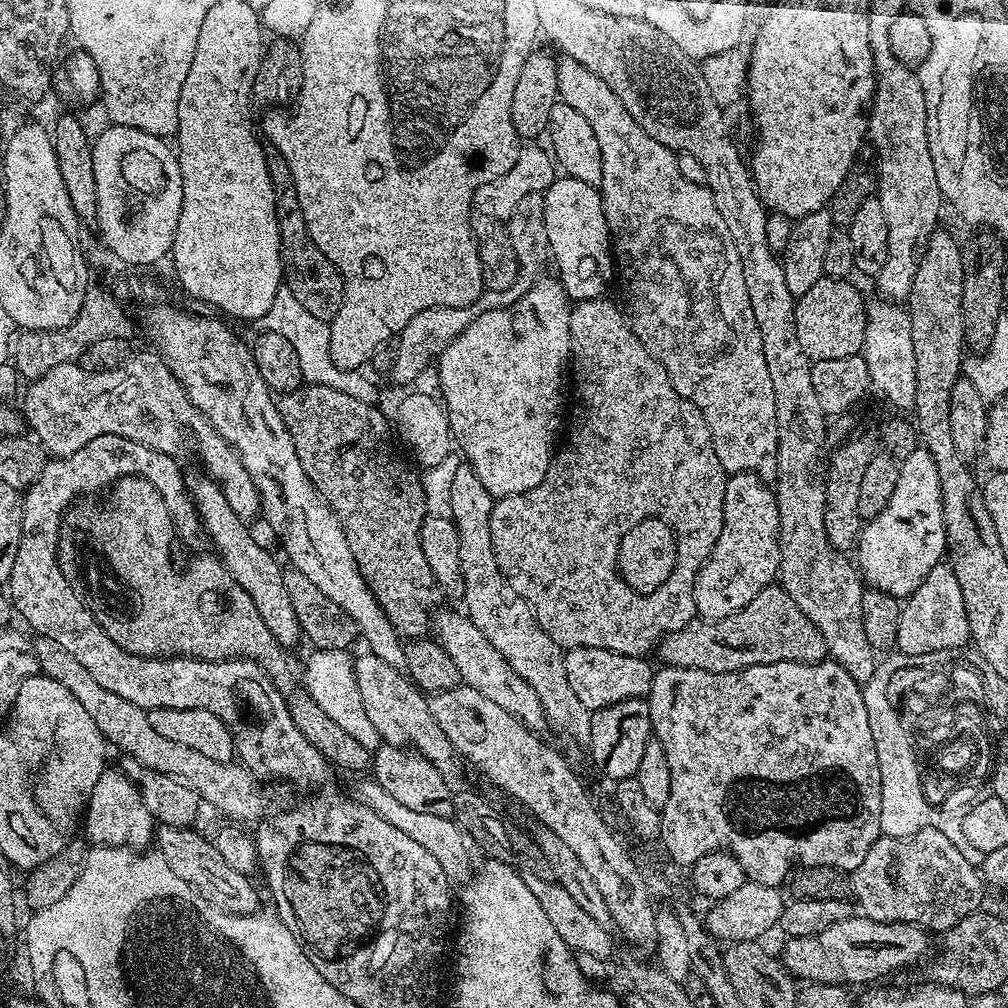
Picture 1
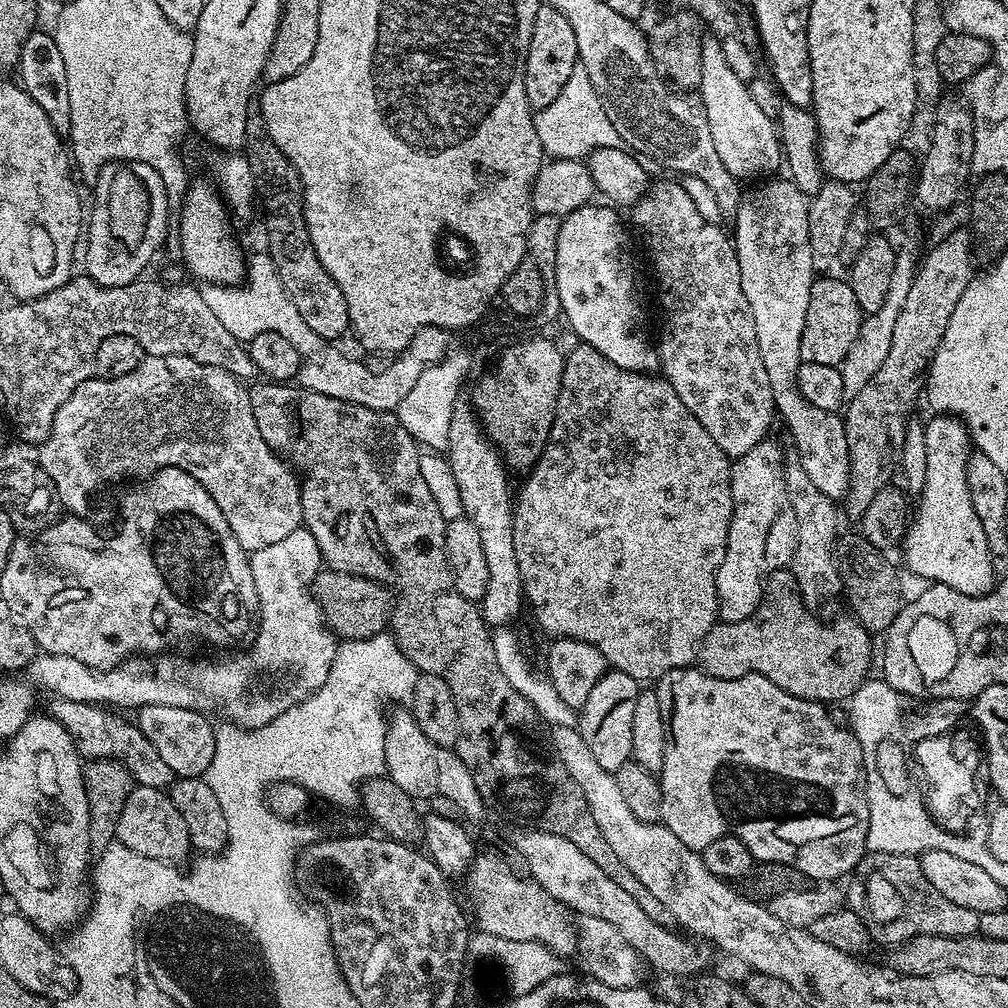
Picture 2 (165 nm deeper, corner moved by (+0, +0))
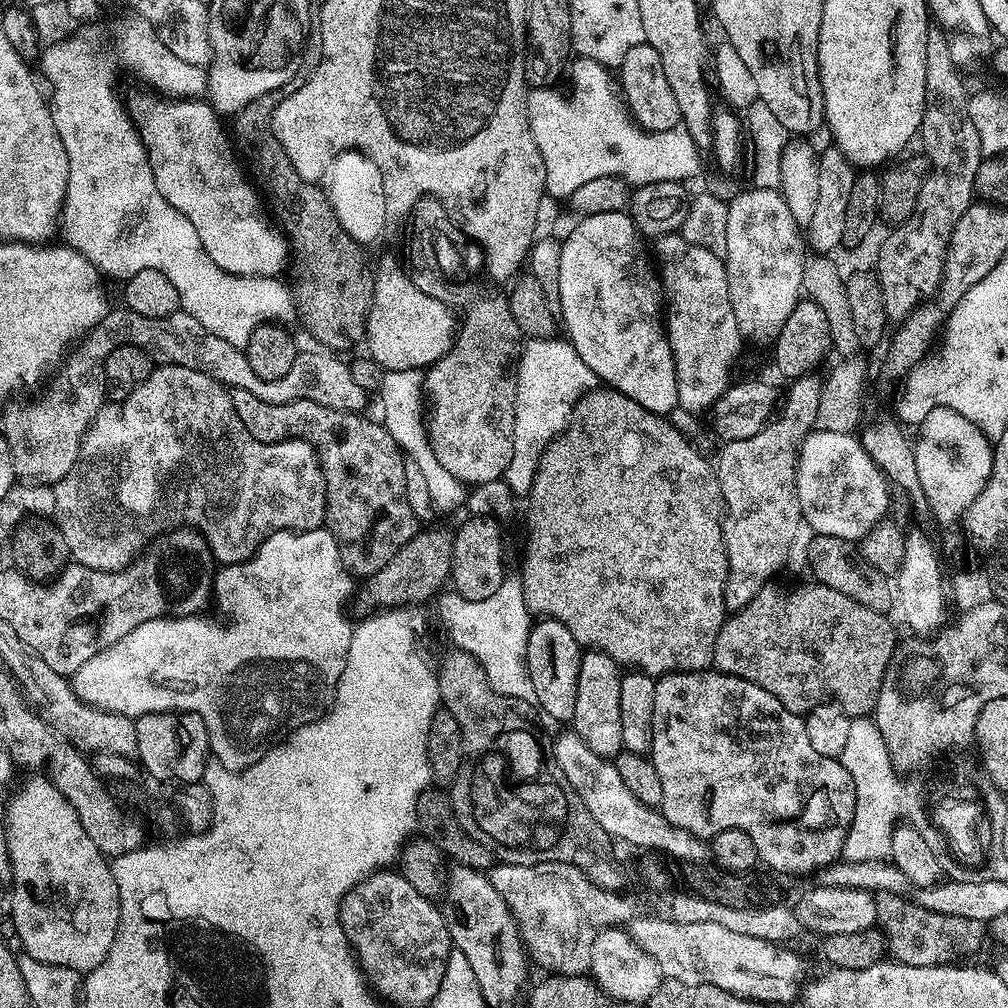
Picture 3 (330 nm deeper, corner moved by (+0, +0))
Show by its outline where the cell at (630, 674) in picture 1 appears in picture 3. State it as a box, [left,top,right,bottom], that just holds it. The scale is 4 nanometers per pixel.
[524,618,582,722]

